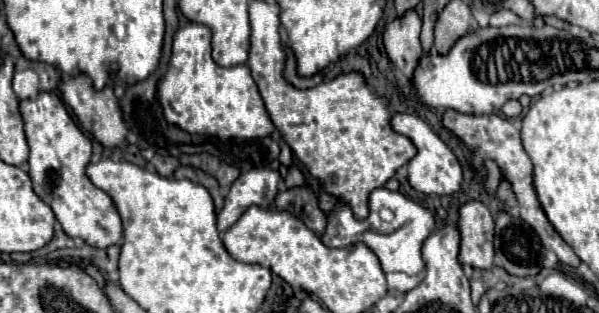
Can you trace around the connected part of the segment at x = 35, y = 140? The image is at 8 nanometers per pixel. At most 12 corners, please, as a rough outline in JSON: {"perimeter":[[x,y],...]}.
{"perimeter":[[54,93],[20,101],[28,173],[64,233],[122,239],[92,143]]}

